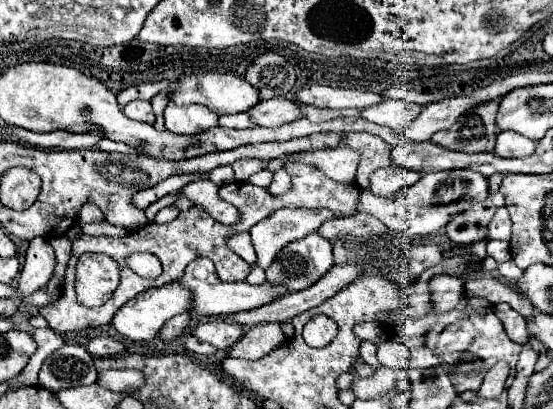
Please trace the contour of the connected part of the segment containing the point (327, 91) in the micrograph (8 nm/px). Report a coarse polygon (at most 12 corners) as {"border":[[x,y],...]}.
{"border":[[307,86],[295,94],[317,108],[369,108],[385,96],[331,86]]}

